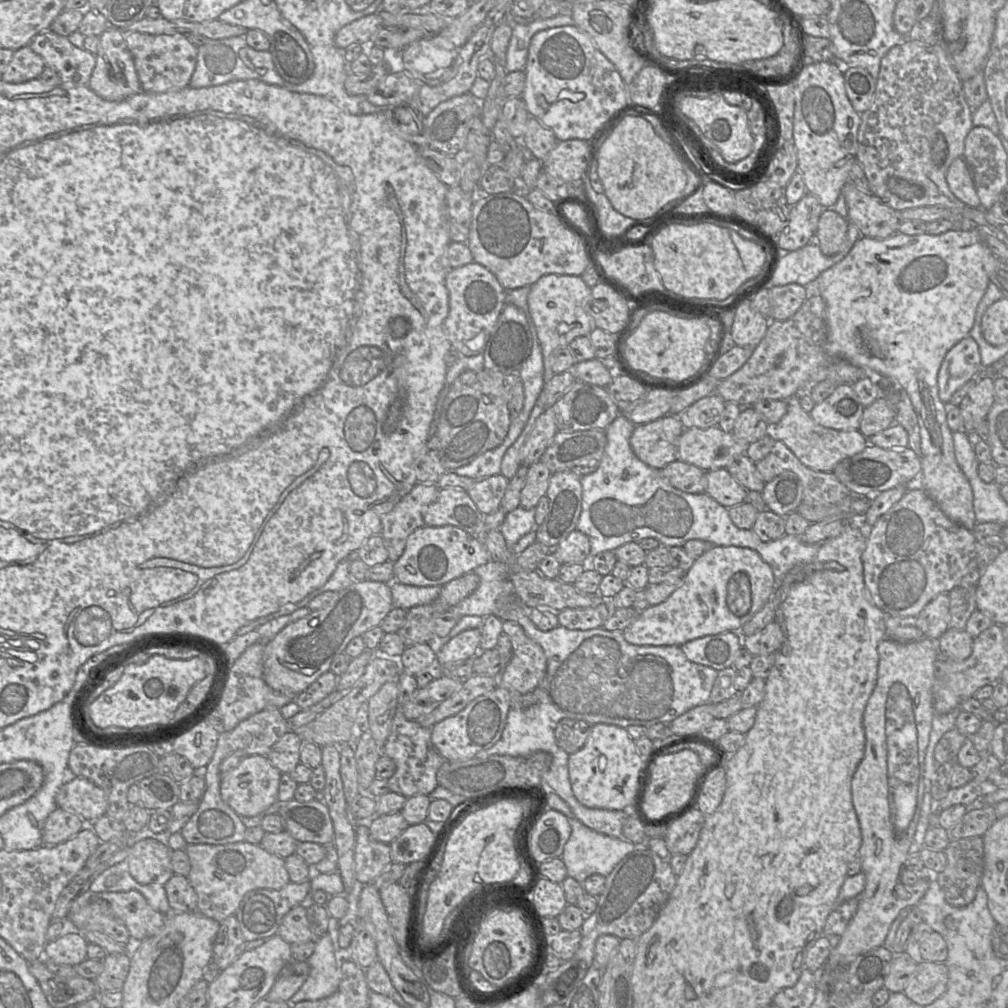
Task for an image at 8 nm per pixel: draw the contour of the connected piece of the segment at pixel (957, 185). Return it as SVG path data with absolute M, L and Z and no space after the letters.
M962 157L953 160L947 171L946 181L957 199L969 207L981 208L970 170Z

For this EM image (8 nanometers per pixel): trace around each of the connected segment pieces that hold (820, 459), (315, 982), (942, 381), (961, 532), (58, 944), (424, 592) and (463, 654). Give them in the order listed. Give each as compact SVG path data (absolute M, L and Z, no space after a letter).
M792 396L787 401L787 412L772 427L772 434L777 440L783 441L796 457L807 467L822 472L832 472L835 466L860 452L869 444L859 430L840 431L817 424L810 413L800 406L799 396Z
M329 933L316 940L314 952L307 960L310 966L309 975L289 1000L290 1004L331 996L338 989L341 981L342 957L345 957L345 952L340 952L336 948Z
M969 337L962 339L945 355L938 373L938 395L947 404L952 395L982 368L979 346Z
M913 484L871 527L861 556L865 587L873 603L886 616L917 617L933 598L940 593L949 593L960 582L975 542L970 530L949 519L922 488Z
M68 928L55 941L47 942L44 948L44 958L57 964L74 967L87 958L88 944L80 931Z
M397 581L390 583L393 608L409 610L415 606L430 604L435 601L442 586L412 586Z
M468 629L462 631L444 644L436 654L441 664L463 661L474 657L480 651L481 629Z

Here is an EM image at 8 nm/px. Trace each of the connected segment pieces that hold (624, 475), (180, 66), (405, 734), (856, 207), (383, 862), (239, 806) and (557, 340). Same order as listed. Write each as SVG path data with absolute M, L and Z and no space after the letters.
M619 414L606 428L606 439L607 443L604 449L604 454L602 456L601 462L599 467L596 471L591 474L587 474L581 477L581 485L582 485L582 509L581 514L576 525L576 530L586 534L590 541L590 553L589 558L592 559L597 554L604 552L604 551L615 551L620 546L629 543L629 542L636 542L643 540L645 538L655 538L657 539L663 546L665 547L673 547L673 546L680 546L682 547L688 540L692 539L699 539L703 541L710 542L714 546L737 546L737 547L747 547L755 550L760 557L765 561L772 569L772 573L775 577L775 586L777 581L781 581L785 574L793 568L797 564L801 563L809 563L813 561L818 553L820 544L809 544L800 539L800 536L795 535L783 535L778 539L770 540L770 541L762 541L758 535L752 531L752 529L740 529L738 528L731 520L728 512L728 508L719 504L716 500L710 497L708 494L704 493L687 493L683 492L675 487L673 487L669 481L662 475L661 469L656 469L653 467L648 466L641 460L639 460L635 454L633 453L631 446L630 446L630 437L634 430L635 425L623 414Z
M124 32L125 42L131 52L141 90L163 93L189 86L195 70L198 47L182 33L150 35L139 32Z
M402 671L397 678L397 682L399 687L398 707L390 734L383 748L383 754L396 763L396 771L388 779L389 789L391 792L403 795L406 798L415 795L429 795L438 786L437 772L445 759L433 745L431 728L422 727L417 721L408 720L402 712L402 706L412 698L418 689L415 676Z
M849 181L841 194L847 204L848 220L859 228L861 236L885 239L898 233L901 211L895 211L875 195L860 192Z
M366 824L356 826L354 853L356 879L366 885L392 864L390 844L374 840Z
M247 755L237 767L227 774L222 774L221 798L239 817L257 816L278 801L281 775L266 756Z
M546 274L530 286L527 304L531 319L536 327L543 356L543 380L548 382L554 375L551 366L551 355L559 347L568 345L579 336L588 336L594 328L585 305L590 307L591 287L587 286L580 276Z

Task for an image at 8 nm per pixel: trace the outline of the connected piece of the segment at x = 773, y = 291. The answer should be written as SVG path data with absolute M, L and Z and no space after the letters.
M796 283L769 288L771 320L787 320L797 312L810 294L809 288Z

